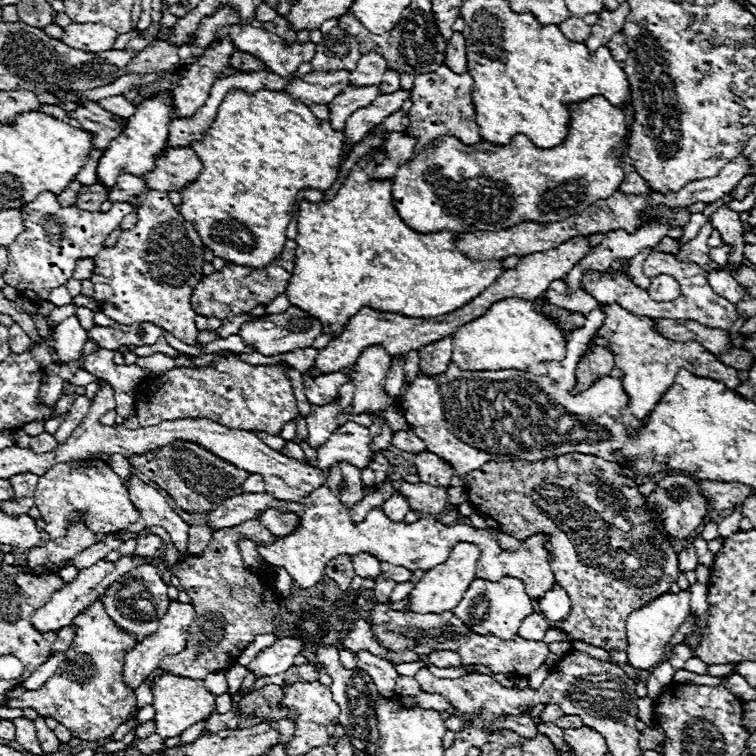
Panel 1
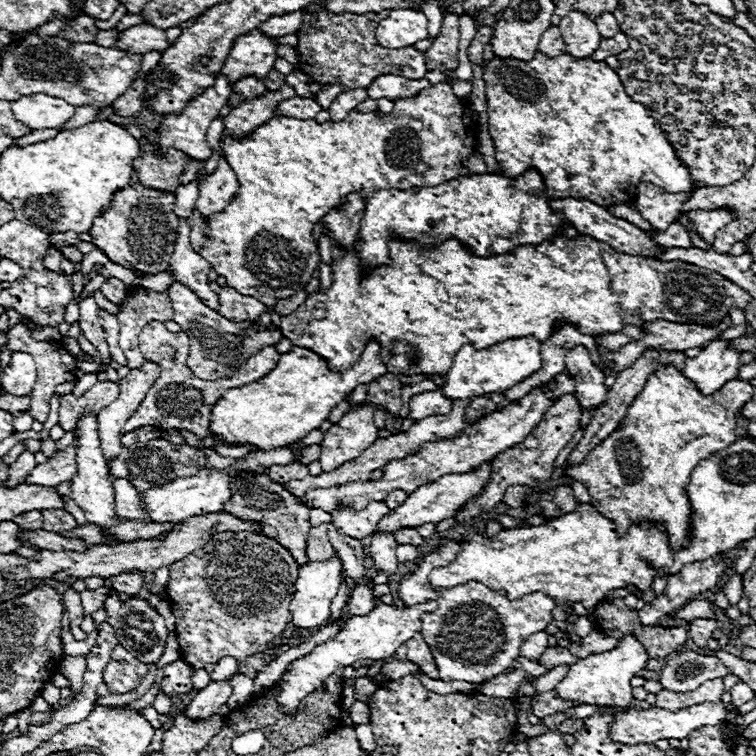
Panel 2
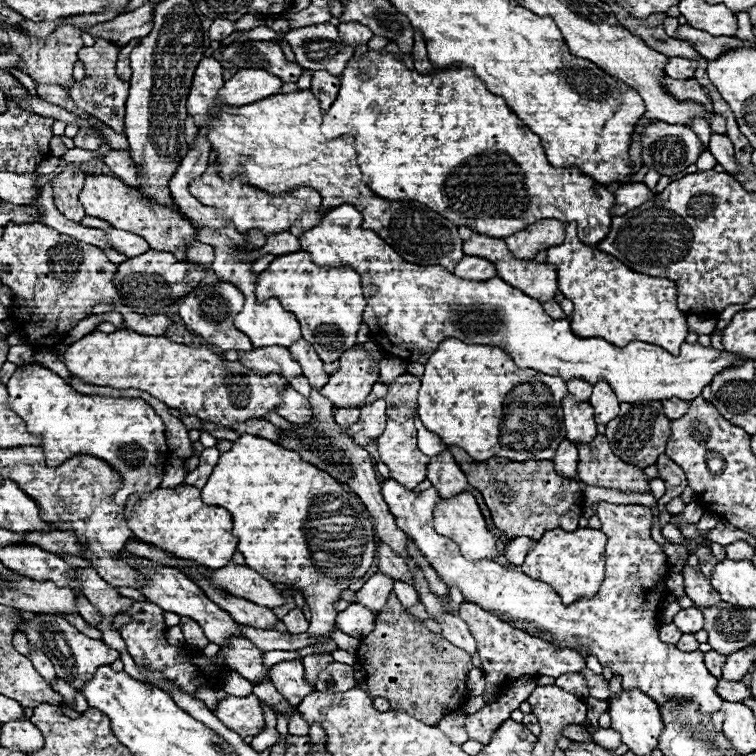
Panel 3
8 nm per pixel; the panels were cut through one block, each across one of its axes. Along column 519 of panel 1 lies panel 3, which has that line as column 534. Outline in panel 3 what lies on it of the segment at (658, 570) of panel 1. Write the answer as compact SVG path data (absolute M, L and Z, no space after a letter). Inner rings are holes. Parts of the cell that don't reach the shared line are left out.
M450 448L450 452L456 458L458 466L464 470L464 474L468 476L470 486L474 486L476 490L482 492L482 496L486 500L486 506L490 508L490 514L492 514L492 520L494 520L494 528L504 530L500 534L504 534L506 538L528 536L532 540L540 540L546 530L552 530L552 528L558 528L558 526L568 530L568 532L578 528L578 520L582 516L582 486L574 478L558 476L556 470L554 470L554 462L552 460L512 462L512 460L506 460L506 458L490 458L486 462L476 462L460 448Z

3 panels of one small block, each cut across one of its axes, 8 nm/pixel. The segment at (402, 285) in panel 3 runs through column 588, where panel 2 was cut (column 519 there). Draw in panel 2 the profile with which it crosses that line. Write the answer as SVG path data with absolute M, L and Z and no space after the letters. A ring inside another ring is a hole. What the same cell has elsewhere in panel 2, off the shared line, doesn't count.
M534 336L510 338L498 344L492 344L488 348L482 348L482 350L474 350L472 344L464 344L454 356L454 362L446 376L446 386L442 388L442 392L450 400L458 400L458 398L468 398L472 394L506 390L512 384L518 384L524 378L538 372L540 366L542 366L540 342Z

